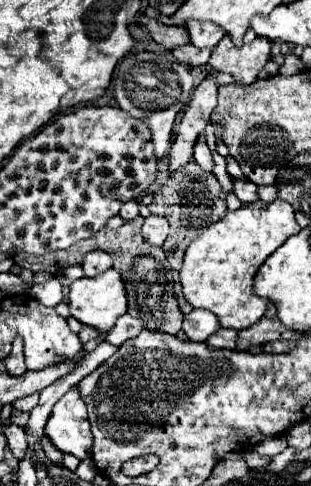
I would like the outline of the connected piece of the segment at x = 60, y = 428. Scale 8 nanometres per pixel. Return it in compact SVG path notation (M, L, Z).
M72 386L52 408L52 414L46 422L44 434L50 436L52 444L70 452L76 458L84 460L92 454L92 432L90 422L86 418L86 404L80 398L76 386Z

